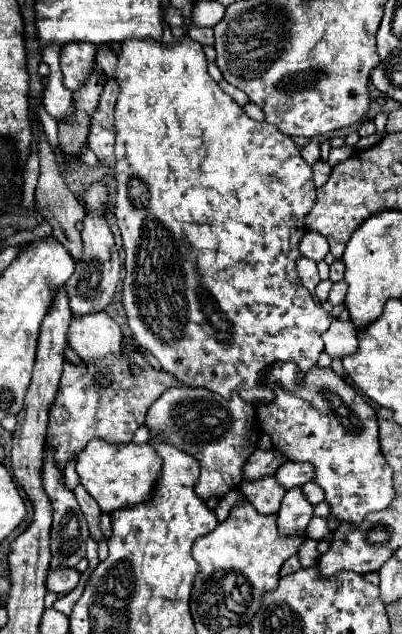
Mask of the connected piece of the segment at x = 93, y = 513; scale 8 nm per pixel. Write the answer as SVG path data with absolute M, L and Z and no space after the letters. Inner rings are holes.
M79 484L79 488L75 490L75 496L77 496L77 502L79 502L79 508L89 524L89 532L91 532L91 538L95 542L101 542L103 540L103 534L99 530L99 518L101 518L101 512L99 512L99 506L95 504L95 500L91 500L91 496L87 496L87 490L83 490L83 486Z

